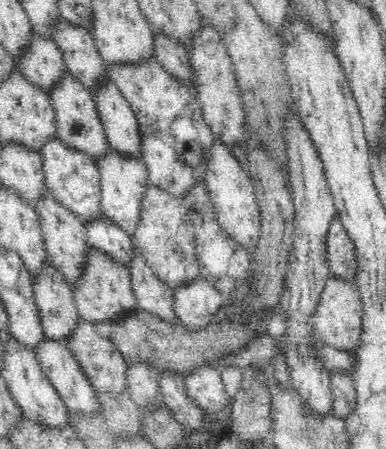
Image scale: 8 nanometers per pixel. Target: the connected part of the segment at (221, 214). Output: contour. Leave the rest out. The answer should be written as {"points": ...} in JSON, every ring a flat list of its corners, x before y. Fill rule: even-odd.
{"points":[[219,140,210,149,210,160,204,181,220,227,237,243,252,252,258,245,261,226,260,207,254,186,229,146]]}

